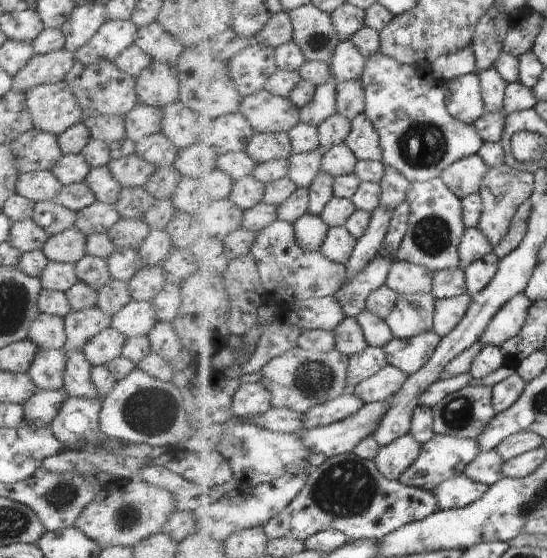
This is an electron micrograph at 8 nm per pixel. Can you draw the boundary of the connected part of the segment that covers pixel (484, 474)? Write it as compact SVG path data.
M498 450L481 452L481 455L466 469L465 474L478 483L493 486L506 478L504 465L506 465L506 460L498 453Z

